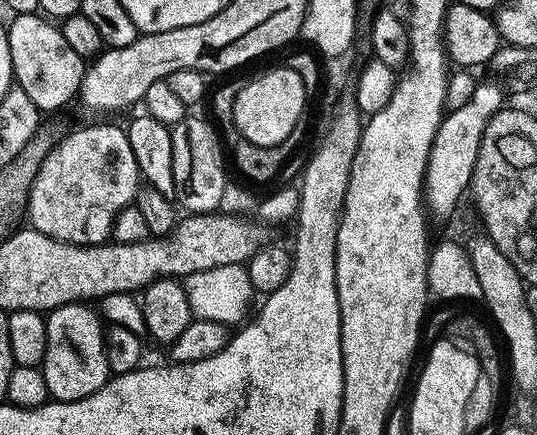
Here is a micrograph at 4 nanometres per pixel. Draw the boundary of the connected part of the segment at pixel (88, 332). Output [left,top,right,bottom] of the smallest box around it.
[42,303,109,401]

